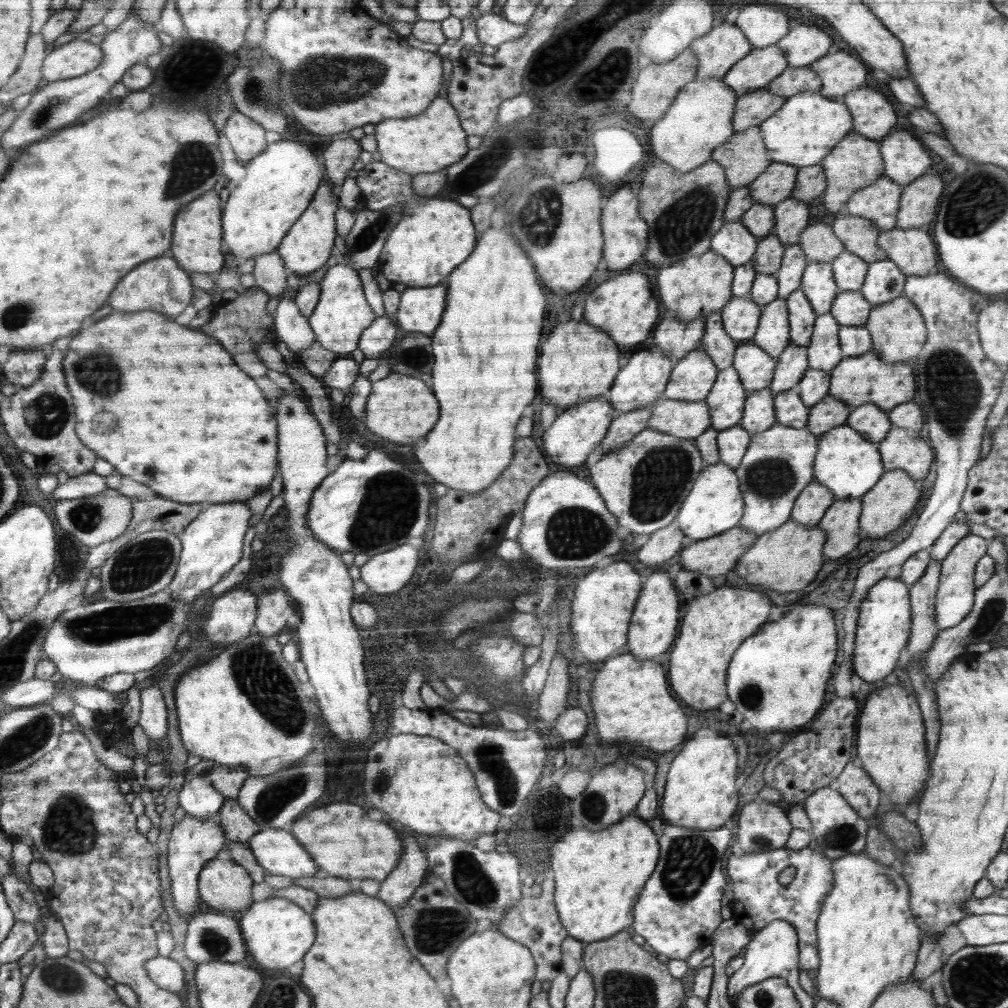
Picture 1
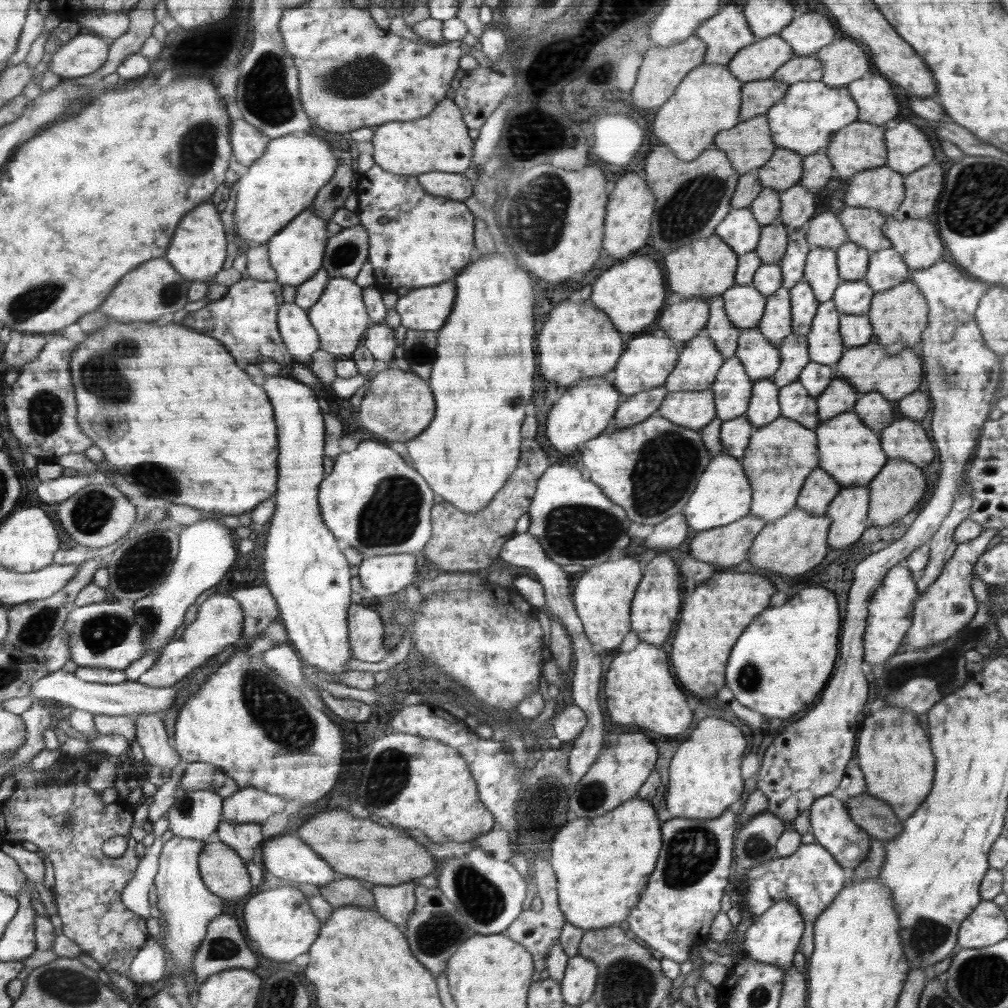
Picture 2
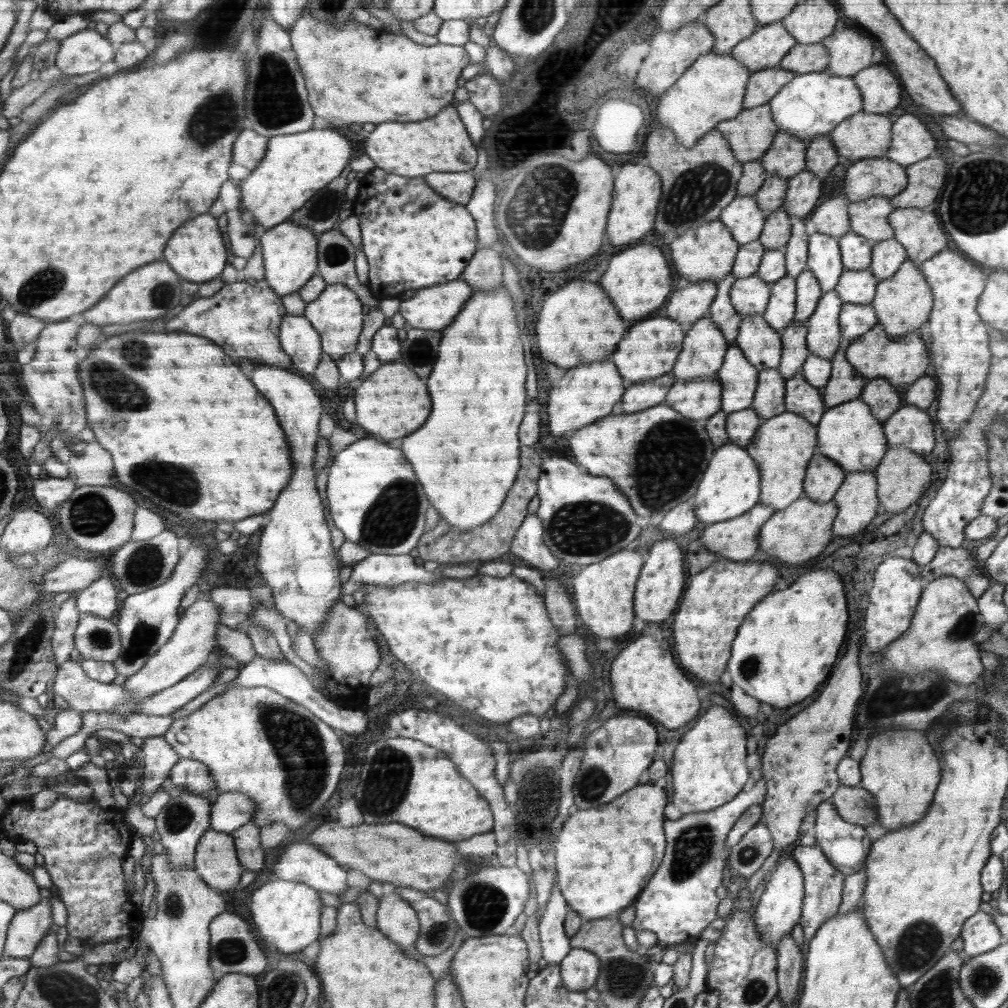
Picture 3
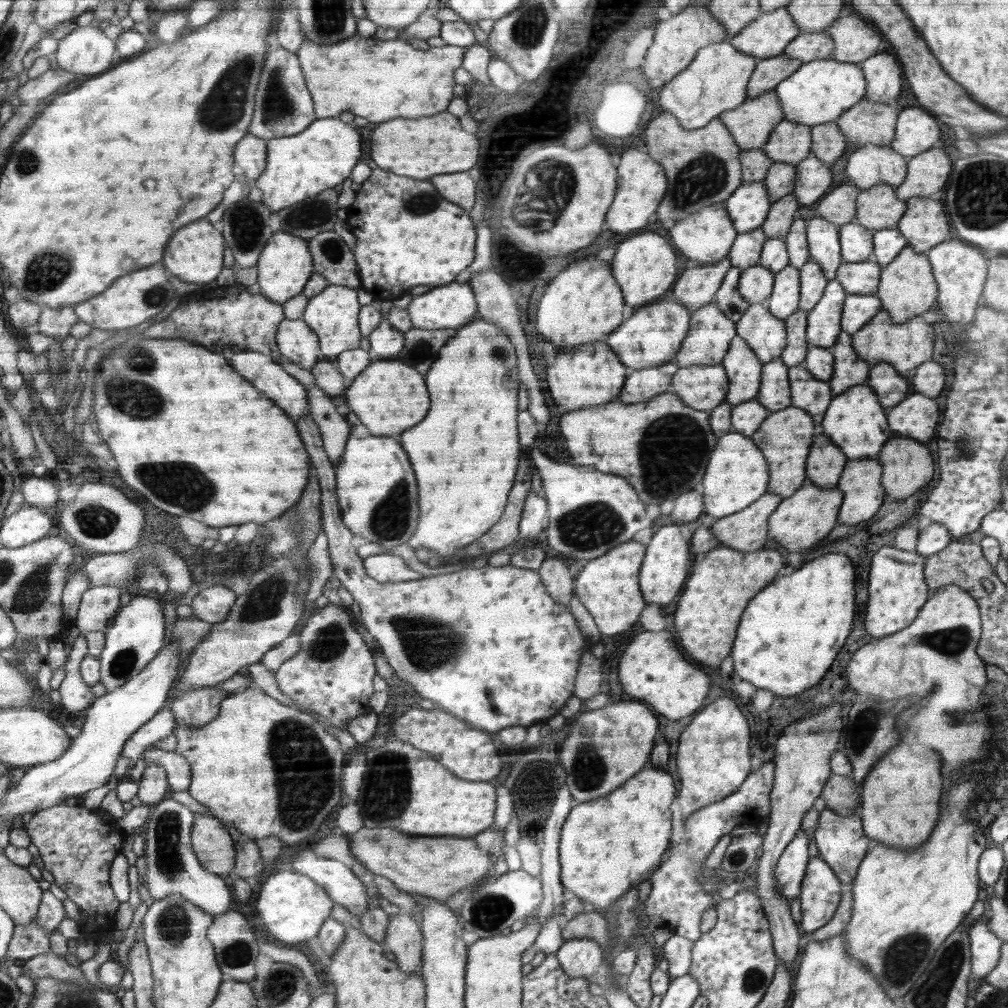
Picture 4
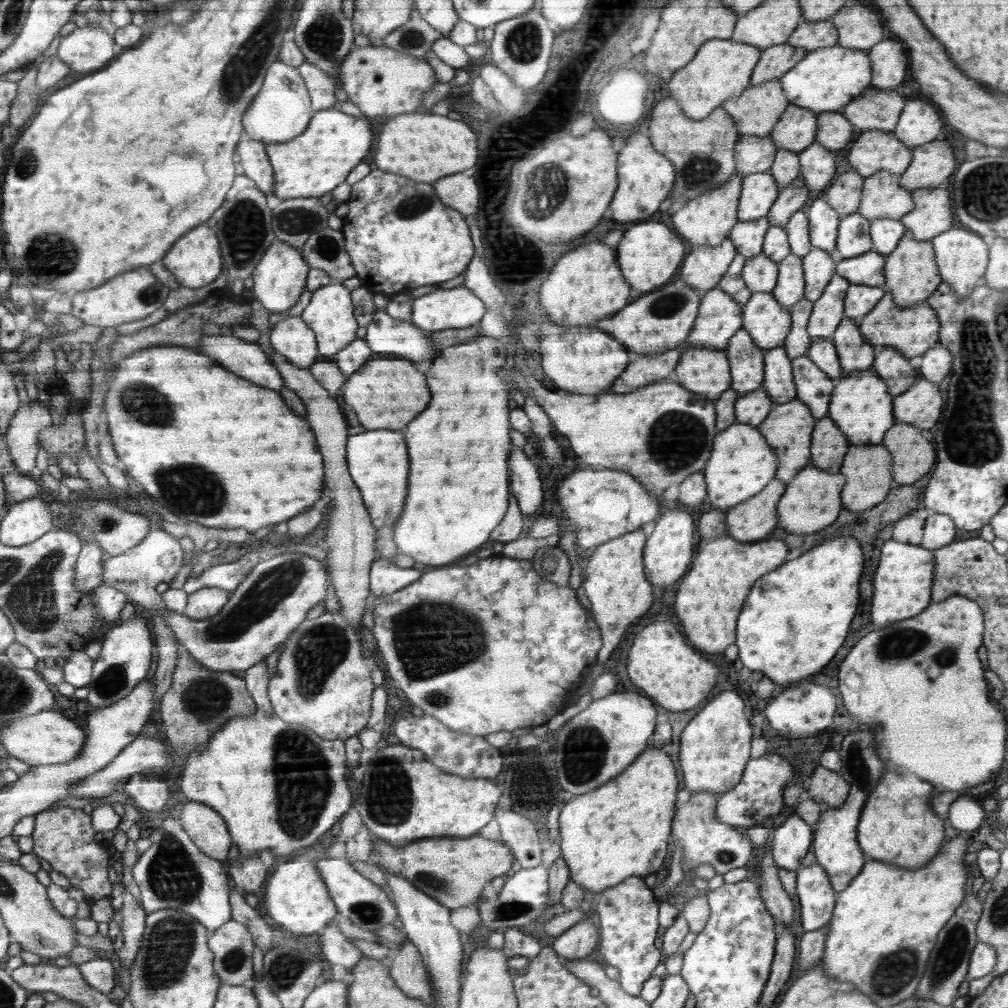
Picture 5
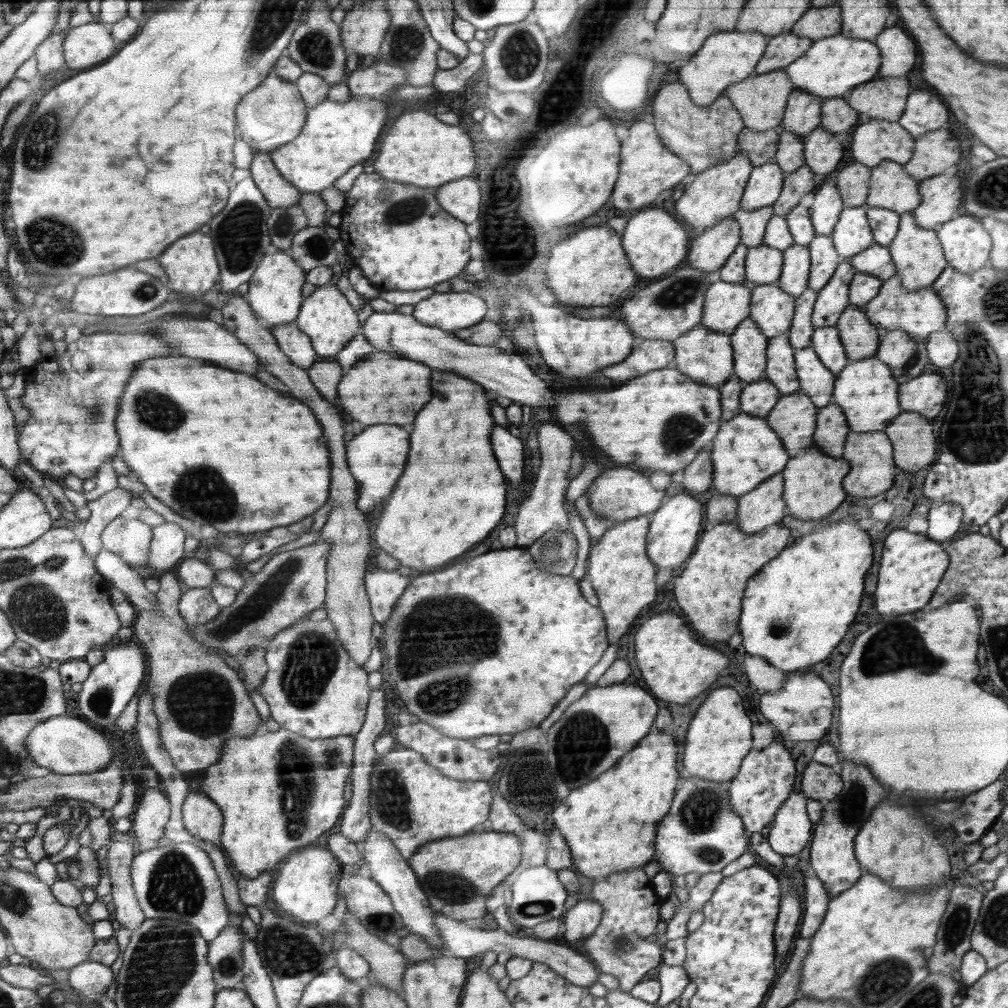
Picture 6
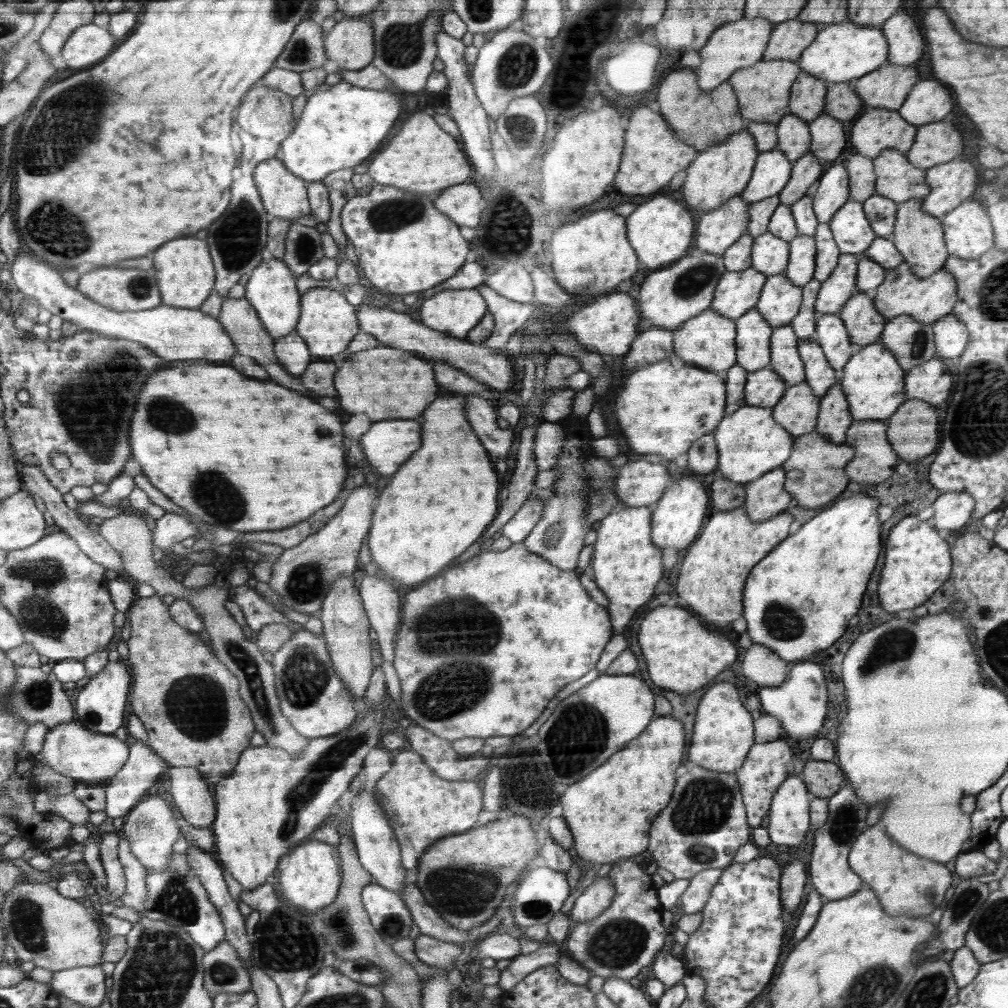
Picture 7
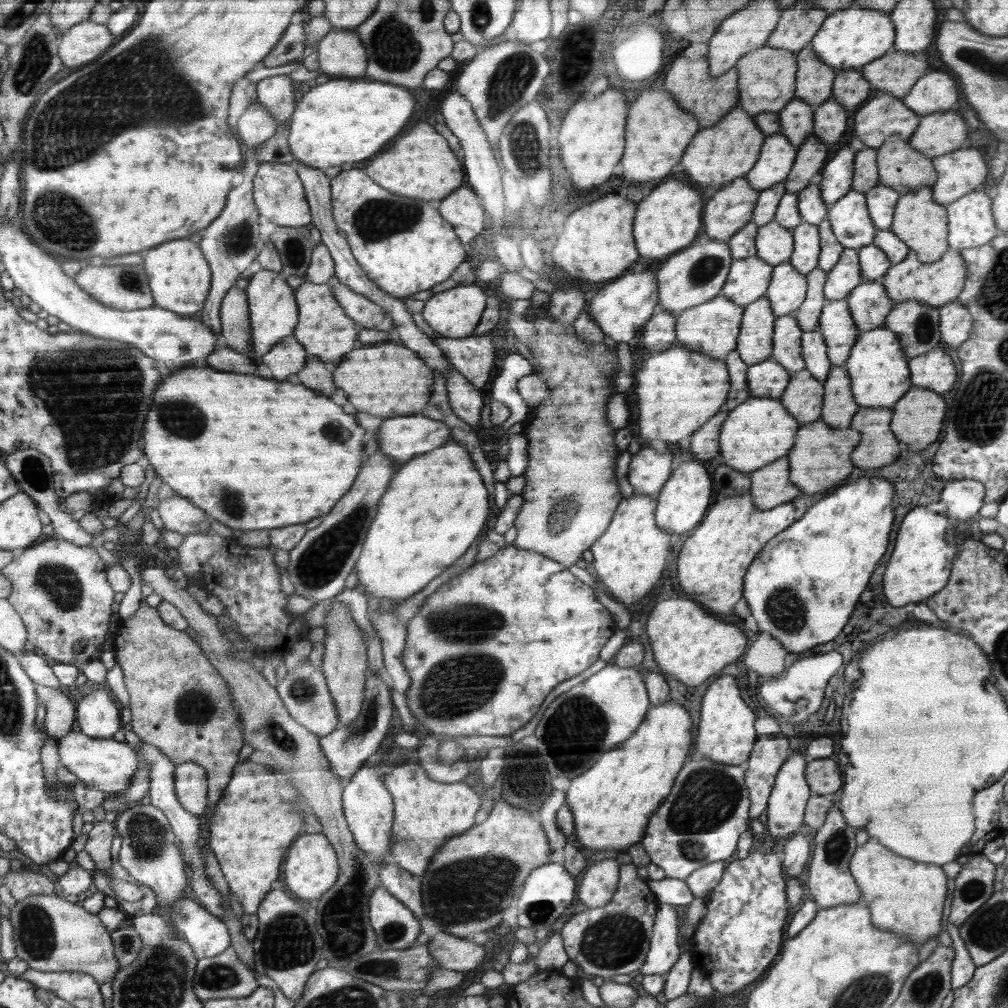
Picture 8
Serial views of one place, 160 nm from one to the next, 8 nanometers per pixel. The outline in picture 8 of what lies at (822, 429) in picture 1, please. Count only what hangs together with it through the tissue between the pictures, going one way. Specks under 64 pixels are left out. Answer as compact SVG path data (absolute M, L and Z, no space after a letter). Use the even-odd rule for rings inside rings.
M882 280L863 281L846 299L854 324L860 333L884 326L894 307Z

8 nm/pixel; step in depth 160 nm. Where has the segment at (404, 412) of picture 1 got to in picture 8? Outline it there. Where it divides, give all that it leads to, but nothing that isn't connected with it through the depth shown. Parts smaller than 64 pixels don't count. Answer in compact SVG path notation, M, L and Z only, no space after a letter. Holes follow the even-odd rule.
M393 338L392 342L386 344L374 344L350 352L350 356L338 364L334 372L334 384L348 394L348 402L358 412L392 418L422 412L432 394L434 374L410 348Z

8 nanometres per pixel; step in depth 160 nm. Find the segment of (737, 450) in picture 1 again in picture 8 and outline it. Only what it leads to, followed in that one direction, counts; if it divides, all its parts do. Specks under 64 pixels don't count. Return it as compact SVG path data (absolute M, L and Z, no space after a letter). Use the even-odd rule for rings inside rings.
M772 358L747 369L747 385L751 397L779 399L791 378L789 370Z

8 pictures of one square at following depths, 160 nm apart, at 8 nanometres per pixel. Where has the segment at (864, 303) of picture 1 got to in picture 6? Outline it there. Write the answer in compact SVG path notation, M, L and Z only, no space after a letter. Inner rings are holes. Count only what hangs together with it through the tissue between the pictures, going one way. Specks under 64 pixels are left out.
M876 243L851 256L849 263L854 267L855 272L877 276L882 282L895 274L895 266L889 248Z

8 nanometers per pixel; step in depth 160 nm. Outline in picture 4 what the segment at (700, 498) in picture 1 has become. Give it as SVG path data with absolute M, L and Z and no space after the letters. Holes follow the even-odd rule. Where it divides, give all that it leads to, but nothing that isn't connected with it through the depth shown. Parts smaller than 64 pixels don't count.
M731 431L717 439L716 450L709 459L708 470L701 480L704 512L715 520L734 515L749 507L767 492L768 461L750 436Z

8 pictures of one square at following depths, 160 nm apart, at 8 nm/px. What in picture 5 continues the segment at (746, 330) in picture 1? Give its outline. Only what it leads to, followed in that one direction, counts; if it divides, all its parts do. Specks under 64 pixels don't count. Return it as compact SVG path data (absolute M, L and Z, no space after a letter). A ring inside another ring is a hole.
M760 253L745 260L741 277L751 292L771 292L779 274L780 264Z

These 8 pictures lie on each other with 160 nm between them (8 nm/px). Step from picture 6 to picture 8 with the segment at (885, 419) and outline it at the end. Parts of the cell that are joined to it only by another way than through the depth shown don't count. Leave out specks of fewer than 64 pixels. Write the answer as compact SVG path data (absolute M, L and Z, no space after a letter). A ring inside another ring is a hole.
M880 326L860 333L851 352L844 366L849 370L851 391L856 404L860 407L893 408L913 387L904 346L898 340L897 333L889 328Z

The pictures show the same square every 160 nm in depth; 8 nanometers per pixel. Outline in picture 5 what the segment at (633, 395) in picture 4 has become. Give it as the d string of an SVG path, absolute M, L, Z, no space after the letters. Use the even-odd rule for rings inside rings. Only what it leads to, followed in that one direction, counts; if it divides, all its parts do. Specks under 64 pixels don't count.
M674 348L664 354L640 354L631 361L625 372L614 381L611 392L630 394L643 386L668 379L676 369L681 349Z

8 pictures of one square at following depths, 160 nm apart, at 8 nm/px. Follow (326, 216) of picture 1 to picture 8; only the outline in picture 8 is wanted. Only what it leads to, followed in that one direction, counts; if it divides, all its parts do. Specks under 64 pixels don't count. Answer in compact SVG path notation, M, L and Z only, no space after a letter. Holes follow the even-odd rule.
M260 269L250 277L248 287L249 312L251 320L251 354L250 358L258 362L282 338L290 336L297 328L300 308L292 288L276 271Z

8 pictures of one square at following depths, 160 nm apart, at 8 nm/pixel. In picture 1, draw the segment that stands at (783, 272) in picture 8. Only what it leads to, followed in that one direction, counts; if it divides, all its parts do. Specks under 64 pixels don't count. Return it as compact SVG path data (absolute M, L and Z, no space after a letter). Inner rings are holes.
M753 340L738 345L733 356L733 368L737 370L748 394L770 386L776 364L777 359Z

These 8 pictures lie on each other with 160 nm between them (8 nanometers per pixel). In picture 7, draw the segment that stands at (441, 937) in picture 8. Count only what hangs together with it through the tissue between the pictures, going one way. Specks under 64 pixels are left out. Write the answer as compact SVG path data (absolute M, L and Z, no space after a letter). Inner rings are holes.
M421 934L414 941L418 960L440 969L452 970L456 966L456 959L463 953L462 946L430 935Z

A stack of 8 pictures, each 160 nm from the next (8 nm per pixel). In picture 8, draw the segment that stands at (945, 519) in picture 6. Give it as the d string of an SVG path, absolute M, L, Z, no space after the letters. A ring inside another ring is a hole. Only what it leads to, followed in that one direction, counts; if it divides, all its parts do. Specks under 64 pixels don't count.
M971 478L948 481L940 494L940 500L946 503L945 515L958 520L976 517L985 503L984 497L985 486Z

